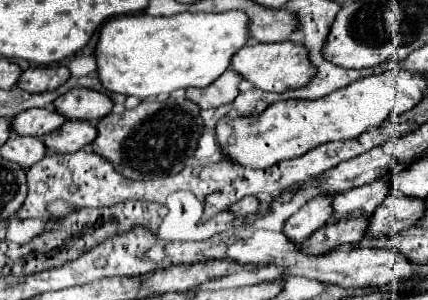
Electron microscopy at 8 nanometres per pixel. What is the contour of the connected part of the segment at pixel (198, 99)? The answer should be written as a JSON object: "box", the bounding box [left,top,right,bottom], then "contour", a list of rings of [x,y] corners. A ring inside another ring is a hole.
{"box":[185,69,241,109],"contour":[[[229,69],[229,71],[225,71],[225,75],[221,75],[221,79],[215,79],[205,89],[195,89],[195,87],[187,89],[185,97],[191,99],[193,103],[197,103],[201,109],[219,107],[219,105],[231,103],[237,97],[239,81],[241,81],[241,75],[235,73],[233,69]]]}

